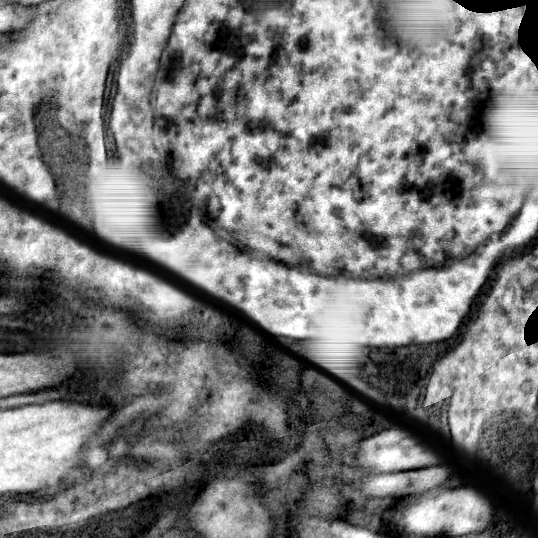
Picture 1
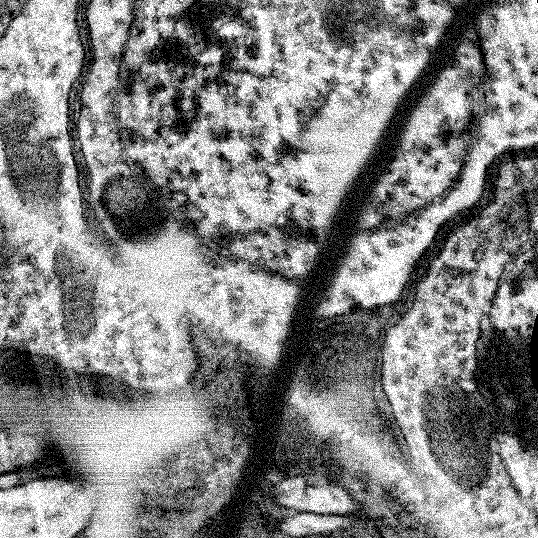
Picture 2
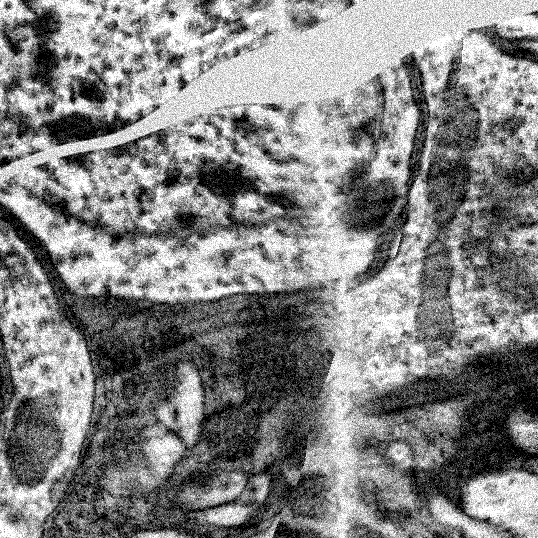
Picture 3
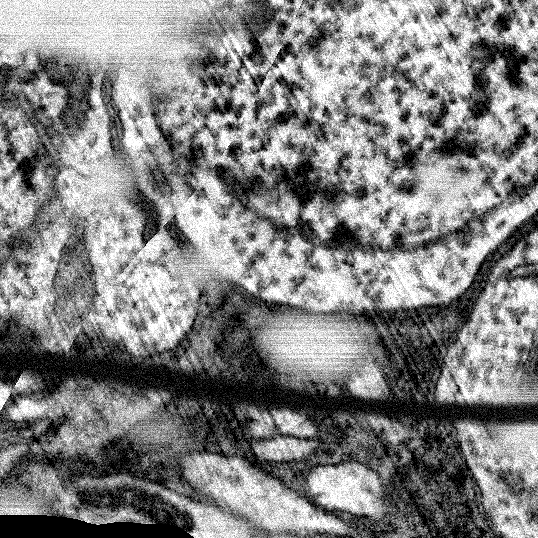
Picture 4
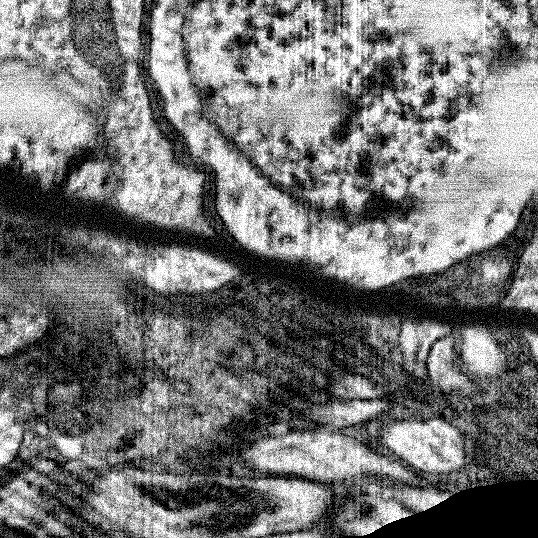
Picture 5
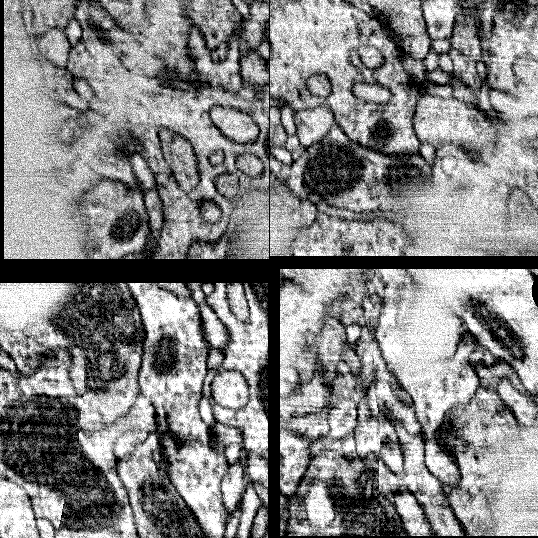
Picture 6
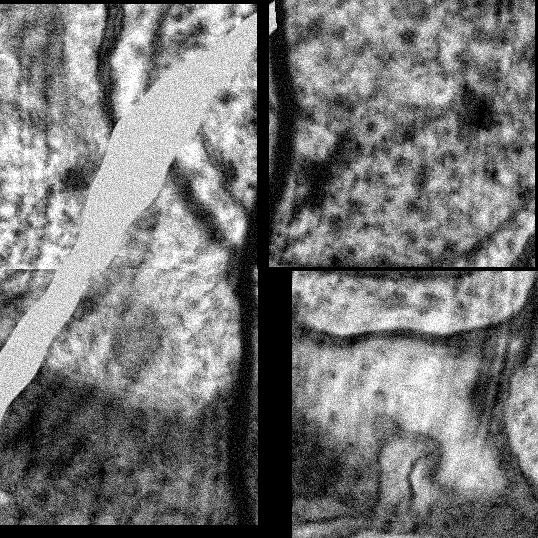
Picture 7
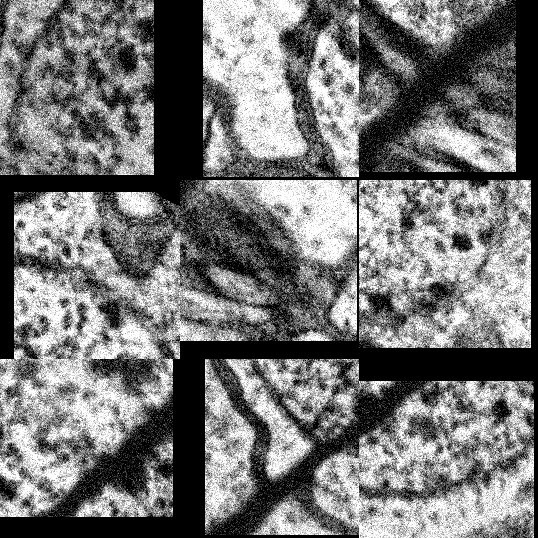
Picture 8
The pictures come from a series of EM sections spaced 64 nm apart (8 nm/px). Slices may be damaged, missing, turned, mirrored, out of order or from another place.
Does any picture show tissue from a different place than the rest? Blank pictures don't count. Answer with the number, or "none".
6

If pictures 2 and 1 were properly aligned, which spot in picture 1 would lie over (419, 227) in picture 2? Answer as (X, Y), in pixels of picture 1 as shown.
(477, 265)

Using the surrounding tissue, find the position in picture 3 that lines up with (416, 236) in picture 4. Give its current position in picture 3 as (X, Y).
(111, 222)

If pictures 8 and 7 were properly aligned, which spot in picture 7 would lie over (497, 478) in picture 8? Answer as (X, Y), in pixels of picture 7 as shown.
(503, 238)

